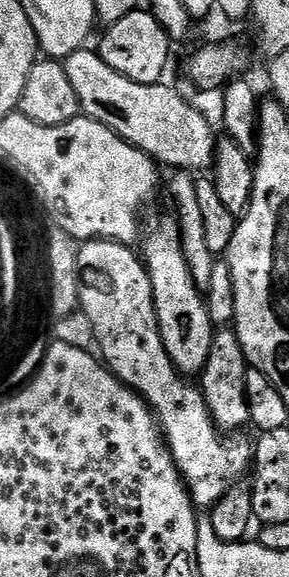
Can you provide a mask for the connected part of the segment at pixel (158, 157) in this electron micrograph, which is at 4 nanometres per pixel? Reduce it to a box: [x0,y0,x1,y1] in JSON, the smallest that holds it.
[64,48,216,172]

